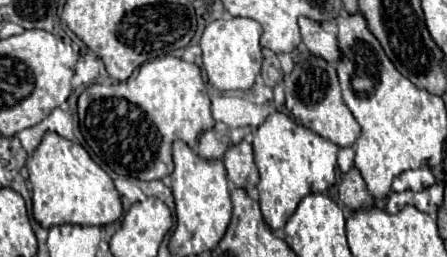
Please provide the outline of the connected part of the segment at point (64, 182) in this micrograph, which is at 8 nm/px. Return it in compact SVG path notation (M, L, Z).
M46 132L40 146L26 162L32 182L32 214L44 228L60 224L106 226L122 216L122 202L112 178L90 158L90 154L56 132Z

